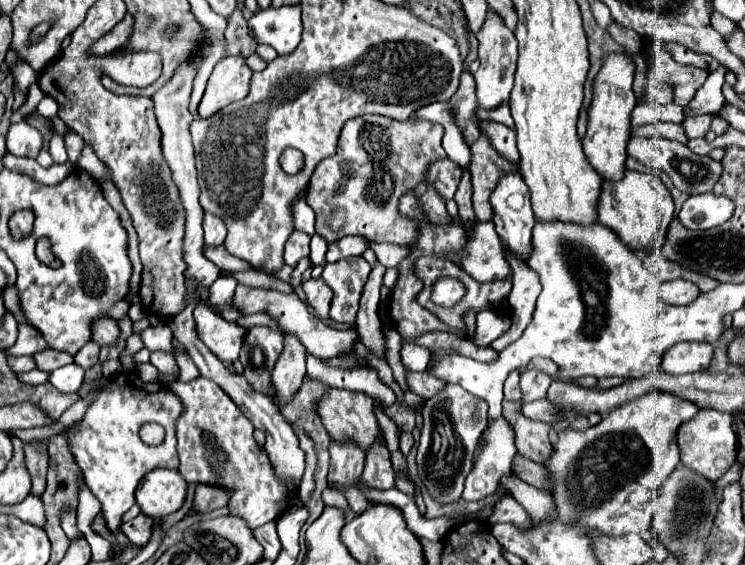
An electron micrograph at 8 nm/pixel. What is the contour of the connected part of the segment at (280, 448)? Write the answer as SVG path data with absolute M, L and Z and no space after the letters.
M192 296L188 300L188 306L174 316L174 320L168 320L168 326L172 328L174 336L180 340L180 344L184 344L184 348L188 350L190 358L194 360L194 364L198 366L200 374L212 382L216 382L234 402L236 406L252 420L252 424L256 428L262 428L266 432L266 452L274 464L274 470L278 472L278 476L284 482L292 482L292 480L300 480L302 472L304 472L304 452L298 448L298 438L292 432L290 424L286 422L286 418L280 414L280 410L274 406L274 402L268 396L262 396L262 392L254 392L254 388L250 388L250 384L246 382L246 378L242 374L236 374L234 370L228 370L214 354L208 352L208 348L198 340L196 336L196 328L194 328L194 318L192 318L192 310L196 308L196 298Z

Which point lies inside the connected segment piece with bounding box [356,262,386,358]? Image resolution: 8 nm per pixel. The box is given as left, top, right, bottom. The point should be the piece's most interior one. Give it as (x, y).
(369, 327)

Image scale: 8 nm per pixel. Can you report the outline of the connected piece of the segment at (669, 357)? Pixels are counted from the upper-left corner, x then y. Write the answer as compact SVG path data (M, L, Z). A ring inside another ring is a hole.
M682 342L670 348L662 358L662 370L668 374L692 374L710 366L714 346L702 342Z

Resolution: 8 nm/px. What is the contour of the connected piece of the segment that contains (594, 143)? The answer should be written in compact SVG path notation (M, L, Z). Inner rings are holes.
M610 54L604 60L598 78L594 80L592 104L588 110L588 130L582 138L582 150L590 166L602 176L602 180L618 182L626 172L626 144L630 140L630 114L636 106L632 92L634 64L626 54Z

